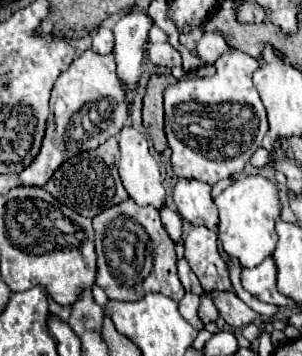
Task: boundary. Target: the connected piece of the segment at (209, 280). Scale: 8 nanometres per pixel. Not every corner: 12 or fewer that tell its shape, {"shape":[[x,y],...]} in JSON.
{"shape":[[192,227],[186,259],[204,291],[230,291],[218,237]]}

